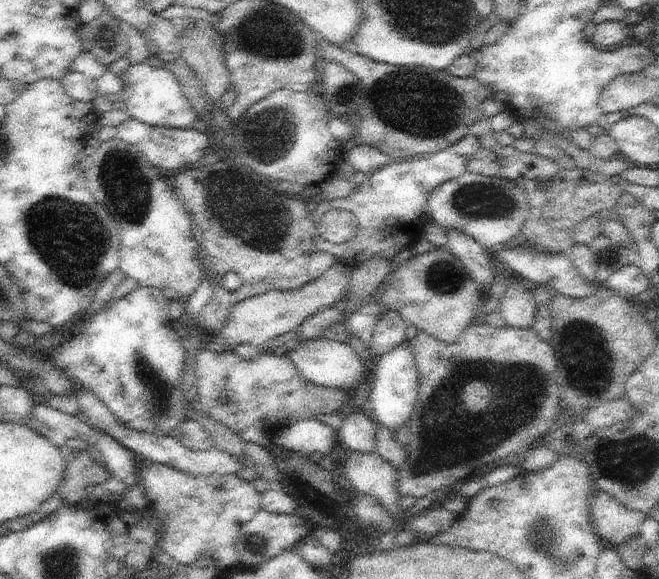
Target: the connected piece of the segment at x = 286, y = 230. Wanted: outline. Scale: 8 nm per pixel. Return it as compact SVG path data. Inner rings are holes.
M221 160L215 166L181 170L167 180L183 202L193 222L197 248L207 260L213 298L199 316L201 326L219 334L233 304L269 290L291 292L309 282L307 262L313 252L313 236L317 234L317 228L305 212L303 202L275 194L265 184L253 180L251 174L241 174ZM227 272L241 278L241 286L235 292L227 292L221 284L221 276Z

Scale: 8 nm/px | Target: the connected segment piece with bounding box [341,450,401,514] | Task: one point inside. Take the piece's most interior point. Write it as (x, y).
(368, 473)

